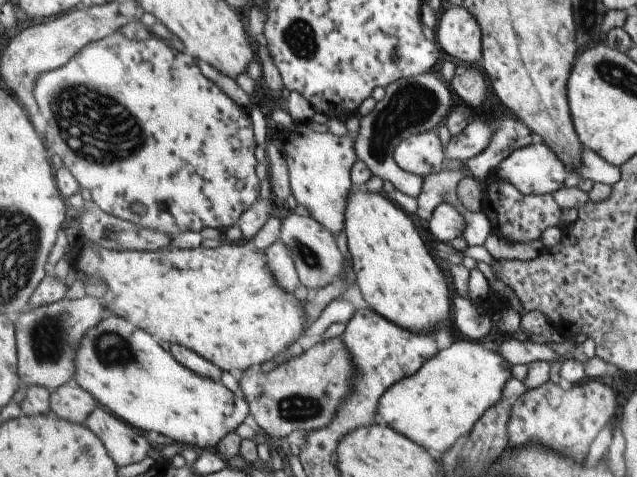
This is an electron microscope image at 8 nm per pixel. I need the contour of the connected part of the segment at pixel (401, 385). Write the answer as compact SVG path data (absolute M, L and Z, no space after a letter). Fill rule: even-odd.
M460 339L427 362L417 375L412 375L396 383L383 397L379 404L379 419L395 431L401 432L415 443L446 453L462 437L466 437L481 422L482 417L502 399L506 383L512 379L512 363L509 363L500 351L484 347L484 343Z

